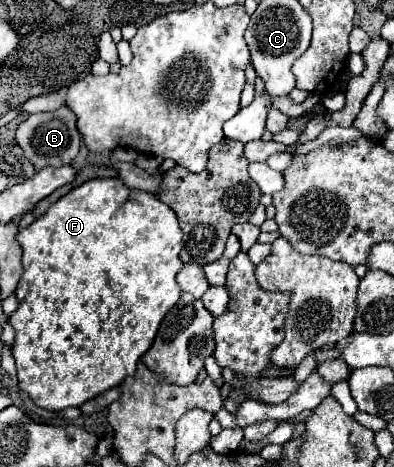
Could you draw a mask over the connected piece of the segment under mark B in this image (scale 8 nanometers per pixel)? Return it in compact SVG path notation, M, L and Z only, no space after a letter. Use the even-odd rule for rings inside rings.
M61 106L55 112L31 114L17 128L17 144L23 148L25 156L29 156L29 160L33 162L33 166L37 170L45 168L45 166L59 168L59 166L71 164L79 152L79 146L81 146L81 136L75 126L75 114L67 106Z

